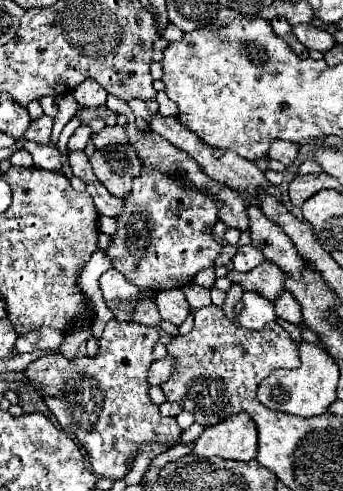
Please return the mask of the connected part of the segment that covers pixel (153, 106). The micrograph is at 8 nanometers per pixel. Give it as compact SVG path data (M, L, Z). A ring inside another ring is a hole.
M129 100L127 104L131 106L131 110L133 110L135 116L145 118L147 122L149 122L149 116L157 112L157 102L155 100Z

